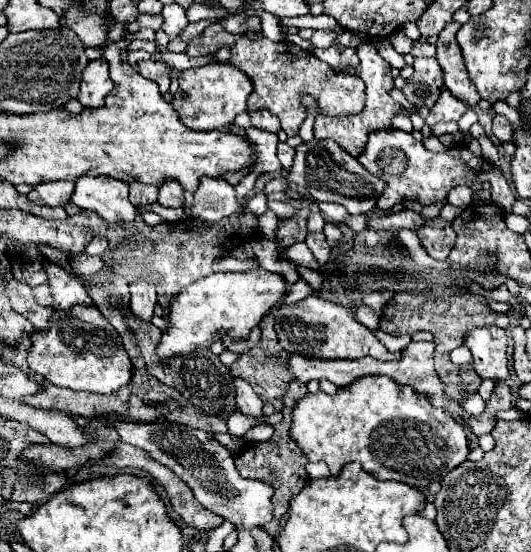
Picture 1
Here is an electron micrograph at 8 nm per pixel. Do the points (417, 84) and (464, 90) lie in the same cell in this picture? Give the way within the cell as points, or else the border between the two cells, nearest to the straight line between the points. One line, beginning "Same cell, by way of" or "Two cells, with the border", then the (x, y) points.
Two cells, with the border (436, 57), (439, 61), (439, 64), (441, 65), (441, 70), (443, 71), (444, 89)

